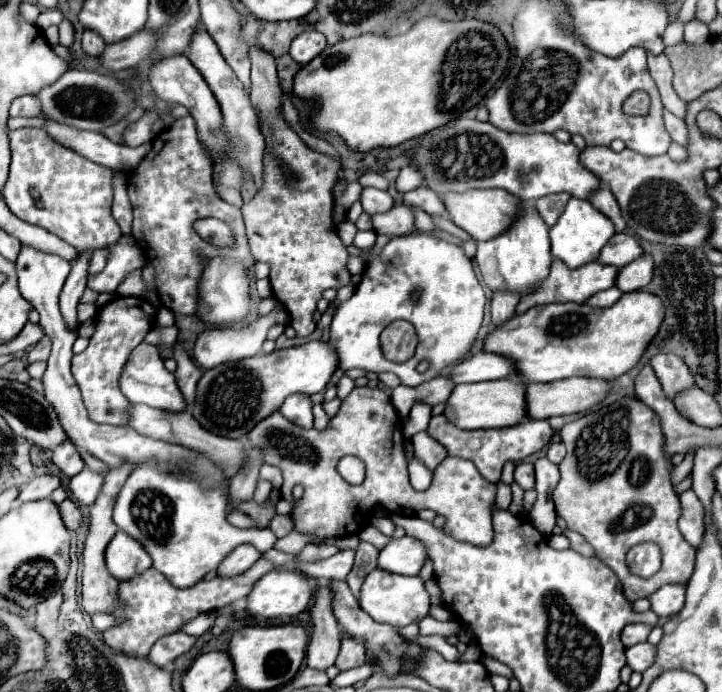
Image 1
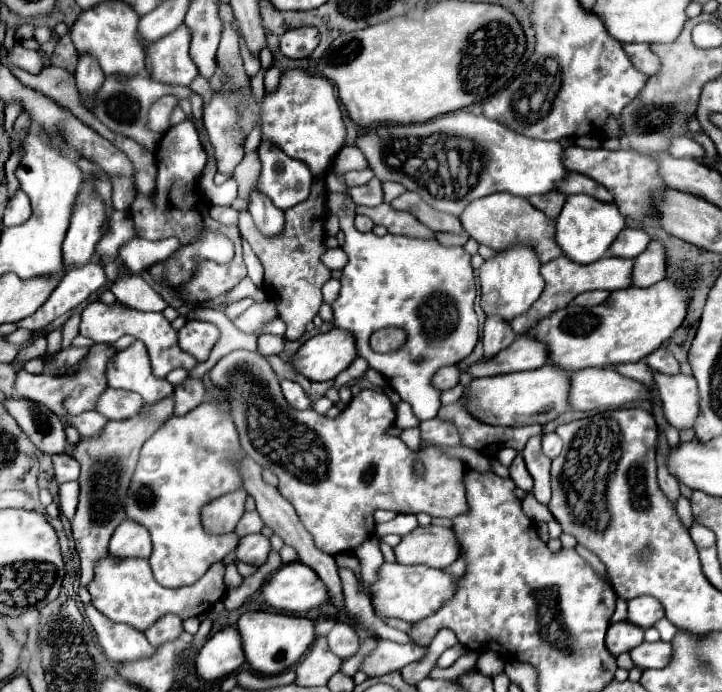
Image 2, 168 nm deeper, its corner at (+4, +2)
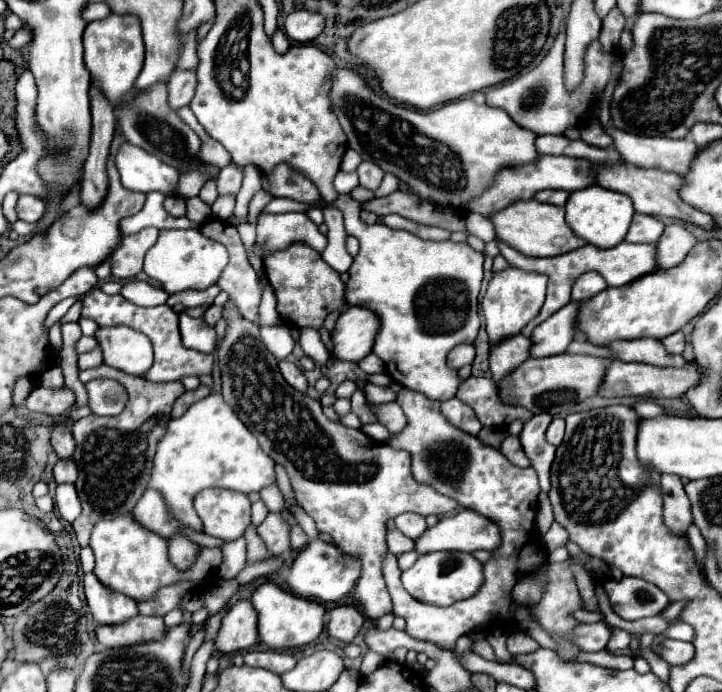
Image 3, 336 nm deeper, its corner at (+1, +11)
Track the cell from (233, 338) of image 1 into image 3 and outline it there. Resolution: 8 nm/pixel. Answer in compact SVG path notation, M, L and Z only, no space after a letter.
M185 312L179 314L179 332L185 348L197 352L213 352L215 350L215 328L207 326L203 318L191 318Z

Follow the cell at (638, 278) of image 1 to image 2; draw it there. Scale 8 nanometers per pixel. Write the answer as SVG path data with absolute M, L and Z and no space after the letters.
M650 241L648 249L634 259L632 285L650 287L664 279L664 245L660 241Z

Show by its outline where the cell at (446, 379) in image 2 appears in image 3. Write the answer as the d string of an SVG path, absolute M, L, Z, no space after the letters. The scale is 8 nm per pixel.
M459 344L449 352L447 364L451 368L461 368L465 364L471 364L473 358L475 358L475 346L473 344Z

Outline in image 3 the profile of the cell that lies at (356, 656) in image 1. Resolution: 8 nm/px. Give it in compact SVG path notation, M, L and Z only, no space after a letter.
M337 606L329 612L329 624L327 630L333 638L349 644L361 630L365 622L365 616L357 606Z

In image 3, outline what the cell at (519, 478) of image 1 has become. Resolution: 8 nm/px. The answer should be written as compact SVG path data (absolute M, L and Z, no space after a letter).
M507 436L503 442L501 442L501 448L499 448L501 452L503 452L503 456L507 456L515 466L519 466L519 468L527 468L529 466L529 460L527 460L527 456L525 456L525 452L523 452L523 446L521 446L521 442L519 442L519 438L517 436Z

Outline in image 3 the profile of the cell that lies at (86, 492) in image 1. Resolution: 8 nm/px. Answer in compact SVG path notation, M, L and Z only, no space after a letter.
M59 484L55 490L55 506L59 510L59 516L67 520L69 524L81 514L81 502L77 498L73 484Z

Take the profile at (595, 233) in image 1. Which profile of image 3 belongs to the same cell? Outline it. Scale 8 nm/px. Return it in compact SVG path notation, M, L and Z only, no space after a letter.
M591 186L571 192L565 208L567 208L567 224L571 226L571 230L583 240L587 240L587 244L595 244L599 248L613 248L621 244L625 240L631 218L635 214L629 196L621 192L605 190L601 186Z

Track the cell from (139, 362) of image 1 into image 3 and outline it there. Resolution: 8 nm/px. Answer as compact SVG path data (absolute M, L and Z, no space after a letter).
M127 326L99 328L95 338L103 352L103 362L117 370L123 370L133 376L145 374L153 364L151 340L141 332L135 332Z

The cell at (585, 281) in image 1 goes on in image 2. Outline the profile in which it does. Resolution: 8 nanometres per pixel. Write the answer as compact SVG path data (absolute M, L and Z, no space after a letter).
M556 257L548 263L542 265L540 273L546 281L546 287L540 295L540 299L528 309L528 313L520 315L520 317L514 317L512 319L512 329L520 335L524 331L528 331L538 319L550 315L552 311L556 309L562 309L566 307L576 295L584 293L584 291L592 291L592 289L606 289L606 291L616 291L616 289L624 289L630 285L630 273L632 273L632 265L634 261L632 259L620 259L620 257L602 257L600 261L592 263L592 265L580 265L580 263L574 263L570 261L568 257Z

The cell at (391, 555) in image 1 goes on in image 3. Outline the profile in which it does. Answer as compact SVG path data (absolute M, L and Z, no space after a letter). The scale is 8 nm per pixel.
M461 510L455 516L439 520L437 526L427 528L423 536L415 540L415 550L419 554L435 552L435 550L497 550L501 544L499 526L493 520L473 512Z

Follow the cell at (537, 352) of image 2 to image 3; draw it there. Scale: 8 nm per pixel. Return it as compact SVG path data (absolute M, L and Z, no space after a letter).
M569 302L559 312L549 316L543 324L539 324L531 336L531 356L543 358L543 356L555 356L563 354L567 346L573 342L577 334L577 314L579 314L581 302Z

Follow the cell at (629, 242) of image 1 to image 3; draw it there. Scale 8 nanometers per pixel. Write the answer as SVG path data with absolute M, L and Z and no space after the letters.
M635 214L635 220L631 222L631 232L627 232L627 242L631 243L655 243L663 234L665 224L653 216L647 214Z

